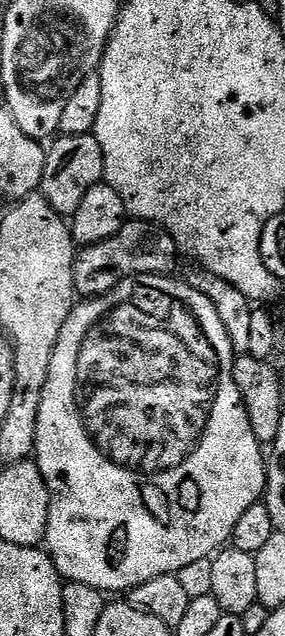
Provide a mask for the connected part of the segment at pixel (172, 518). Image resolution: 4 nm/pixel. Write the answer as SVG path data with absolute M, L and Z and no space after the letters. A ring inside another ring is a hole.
M130 274L128 278L122 278L113 290L108 294L98 294L86 297L78 301L69 311L67 322L63 324L63 332L59 332L59 340L55 344L55 352L51 356L51 368L47 372L47 384L43 388L43 400L39 400L39 424L35 428L35 448L33 453L39 472L43 472L43 480L49 489L49 519L47 520L47 532L45 542L47 553L52 558L62 579L79 584L91 584L91 588L102 592L109 590L122 590L128 592L134 590L139 584L145 584L147 580L155 580L155 576L178 574L187 564L194 560L213 558L217 551L222 549L232 539L235 532L235 524L251 508L251 504L262 501L267 489L267 454L263 451L263 444L251 432L251 420L247 416L247 408L243 396L239 392L239 384L233 379L233 338L229 335L227 327L217 329L214 334L209 326L211 322L217 322L221 314L217 306L201 290L180 282L177 276L168 274ZM115 384L159 384L159 386L175 386L177 392L181 386L195 386L193 392L181 394L183 408L177 410L177 396L157 396L155 402L149 400L149 390L137 390L131 398L131 408L121 408L117 412L117 426L111 426L111 434L101 434L101 438L95 438L95 442L89 442L85 438L85 430L81 430L81 422L91 426L89 412L83 412L87 404L83 404L85 396L89 392L85 390L113 390Z

